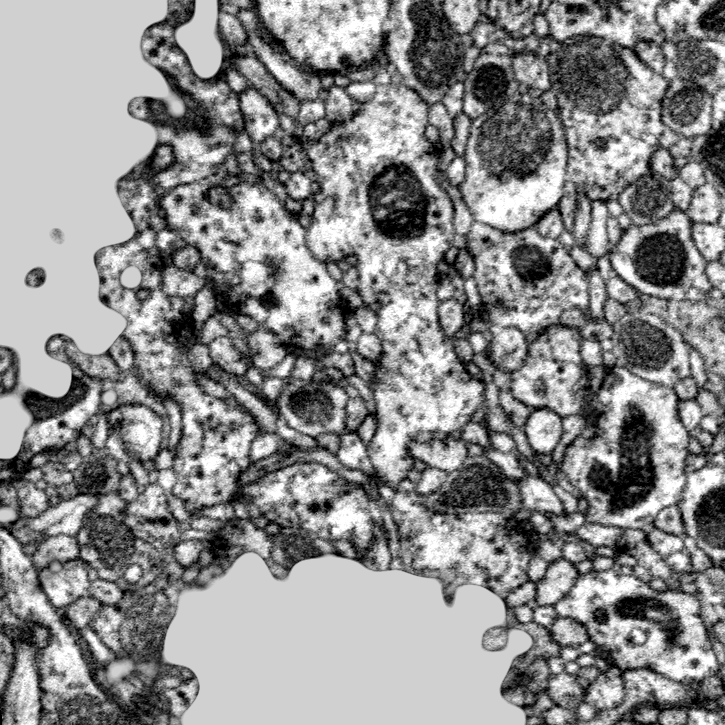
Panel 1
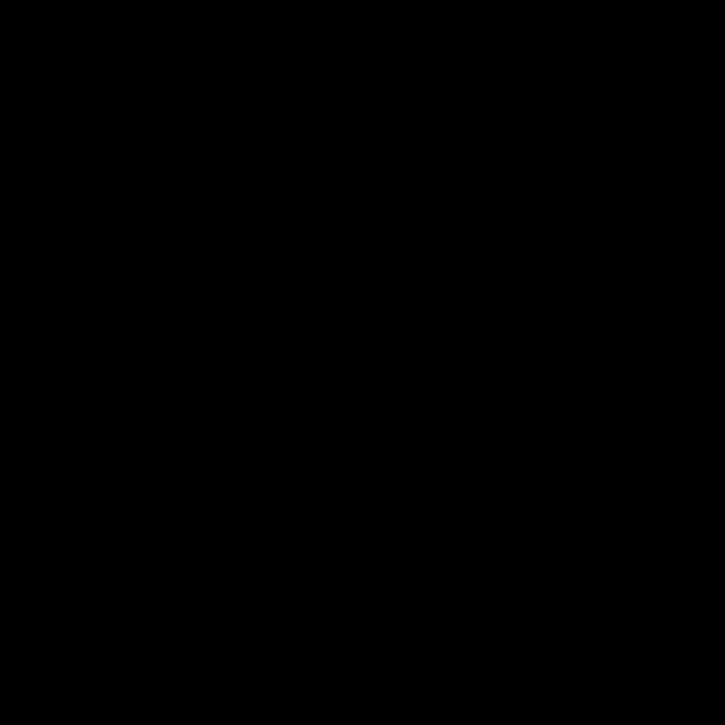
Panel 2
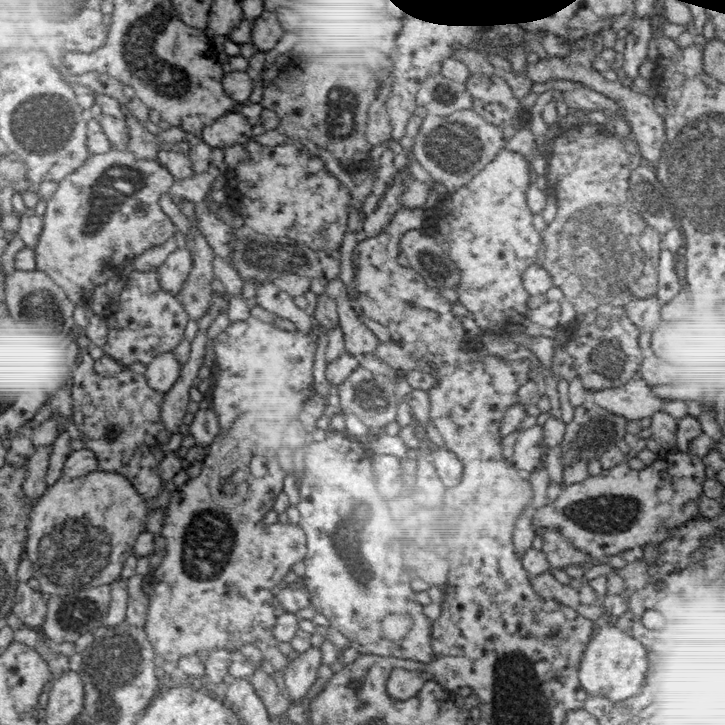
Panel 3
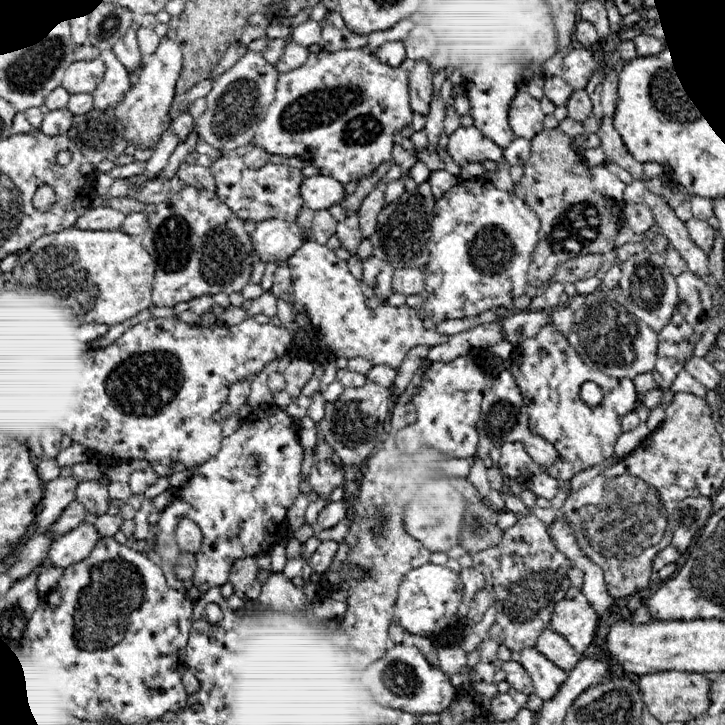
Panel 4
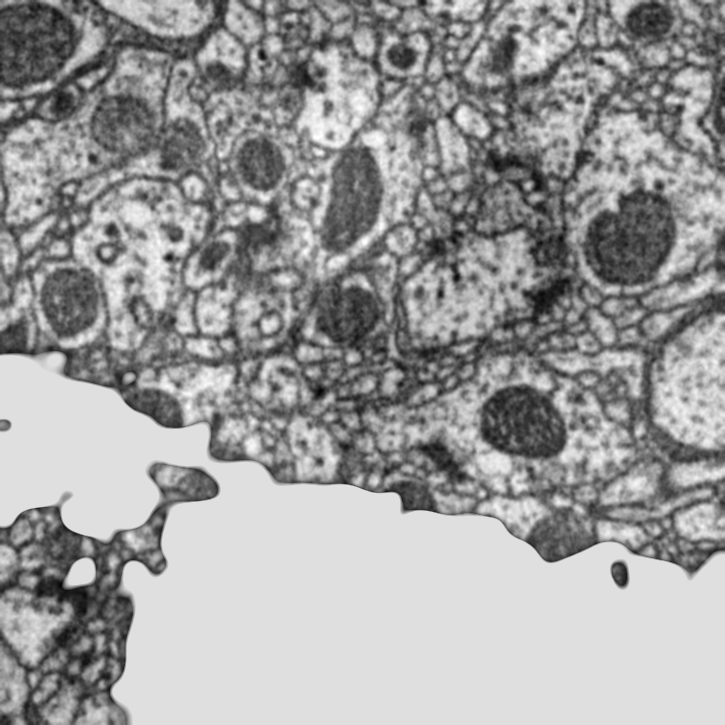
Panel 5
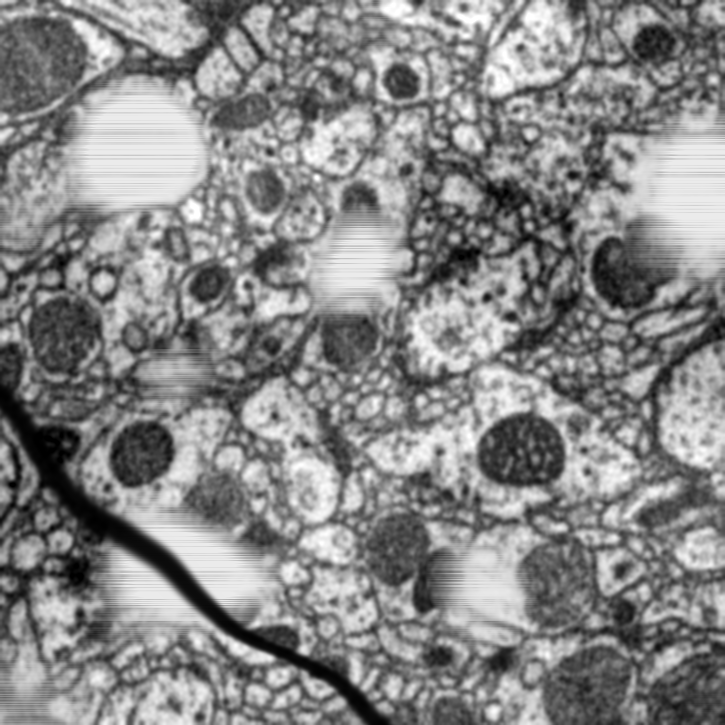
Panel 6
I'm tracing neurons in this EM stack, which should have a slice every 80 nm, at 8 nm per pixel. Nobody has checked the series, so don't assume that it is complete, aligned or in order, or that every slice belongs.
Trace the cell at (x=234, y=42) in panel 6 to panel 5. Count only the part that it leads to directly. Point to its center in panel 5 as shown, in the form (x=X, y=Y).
(x=248, y=27)

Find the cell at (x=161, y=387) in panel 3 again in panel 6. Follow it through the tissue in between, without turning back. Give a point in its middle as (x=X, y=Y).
(x=336, y=545)

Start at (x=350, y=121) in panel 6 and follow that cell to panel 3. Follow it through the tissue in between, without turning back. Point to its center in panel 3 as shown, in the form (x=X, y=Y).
(x=528, y=450)

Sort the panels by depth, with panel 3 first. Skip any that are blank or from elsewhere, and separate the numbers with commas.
3, 1, 4, 6, 5

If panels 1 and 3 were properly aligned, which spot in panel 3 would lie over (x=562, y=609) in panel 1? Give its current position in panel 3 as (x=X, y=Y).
(x=229, y=109)

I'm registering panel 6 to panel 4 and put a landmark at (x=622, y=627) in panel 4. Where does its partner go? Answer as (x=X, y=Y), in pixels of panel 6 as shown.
(x=169, y=46)

